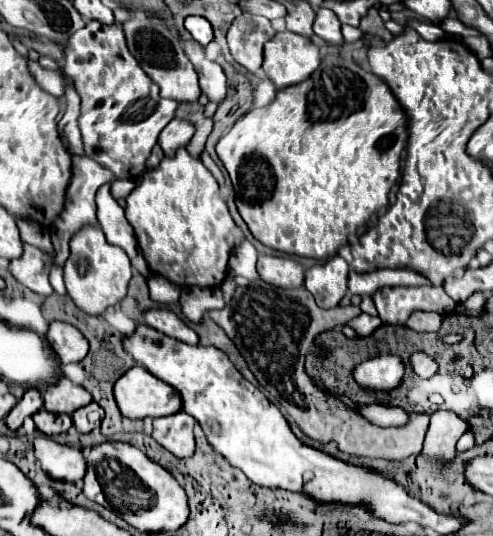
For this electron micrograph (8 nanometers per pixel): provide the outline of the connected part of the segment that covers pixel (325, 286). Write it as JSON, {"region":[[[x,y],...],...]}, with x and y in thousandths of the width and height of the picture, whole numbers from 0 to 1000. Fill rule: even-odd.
{"region":[[[673,479],[657,494],[637,494],[621,506],[621,539],[657,576],[682,573],[706,547],[706,491],[694,479]]]}

